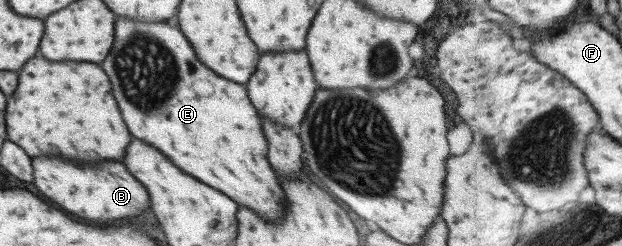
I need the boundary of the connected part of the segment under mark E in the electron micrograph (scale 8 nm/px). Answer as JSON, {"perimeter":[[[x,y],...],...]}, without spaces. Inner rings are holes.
{"perimeter":[[[118,19],[114,23],[112,51],[106,55],[100,67],[112,83],[112,95],[134,139],[140,139],[146,145],[158,149],[182,173],[220,191],[237,206],[252,209],[266,223],[272,223],[272,226],[279,225],[286,209],[286,200],[277,175],[269,161],[266,161],[266,138],[262,134],[260,117],[252,107],[244,85],[228,81],[196,61],[188,39],[182,35],[178,25],[170,25],[168,22],[132,23]],[[152,97],[156,97],[164,107],[152,107]]]}

